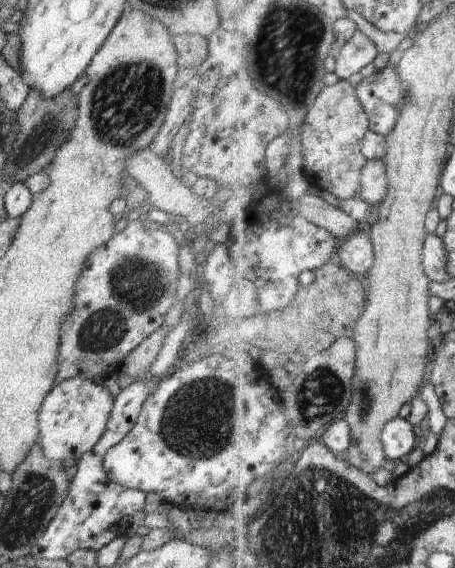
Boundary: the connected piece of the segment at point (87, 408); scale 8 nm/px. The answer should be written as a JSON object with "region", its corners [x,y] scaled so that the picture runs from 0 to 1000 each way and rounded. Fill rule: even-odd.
{"region":[[[167,662],[121,676],[95,702],[84,729],[84,778],[101,806],[125,817],[167,815],[226,768],[248,710],[248,697],[222,673]]]}

